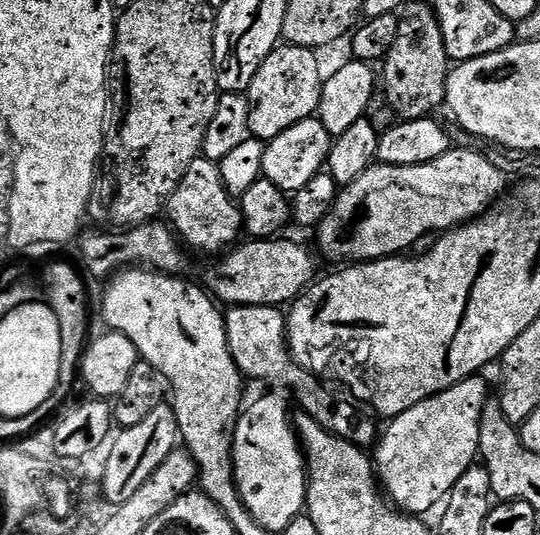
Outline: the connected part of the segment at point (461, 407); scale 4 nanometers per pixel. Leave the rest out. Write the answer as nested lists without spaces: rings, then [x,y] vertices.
[[[476,374],[459,381],[459,385],[451,385],[451,389],[407,409],[407,413],[395,416],[386,426],[389,428],[386,431],[384,428],[375,447],[375,474],[394,508],[414,517],[428,516],[428,511],[448,496],[455,481],[459,481],[459,477],[463,477],[463,473],[478,462],[479,423],[485,404],[491,399],[489,387],[481,378],[480,374]]]

